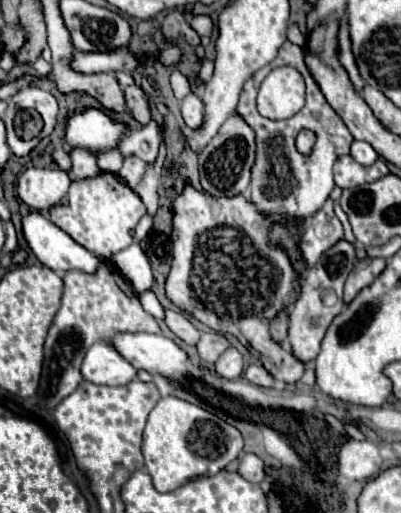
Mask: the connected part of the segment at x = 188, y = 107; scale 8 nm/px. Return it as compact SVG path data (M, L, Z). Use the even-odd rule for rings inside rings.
M189 93L181 101L181 115L189 129L199 127L199 123L203 123L203 101L195 93Z

